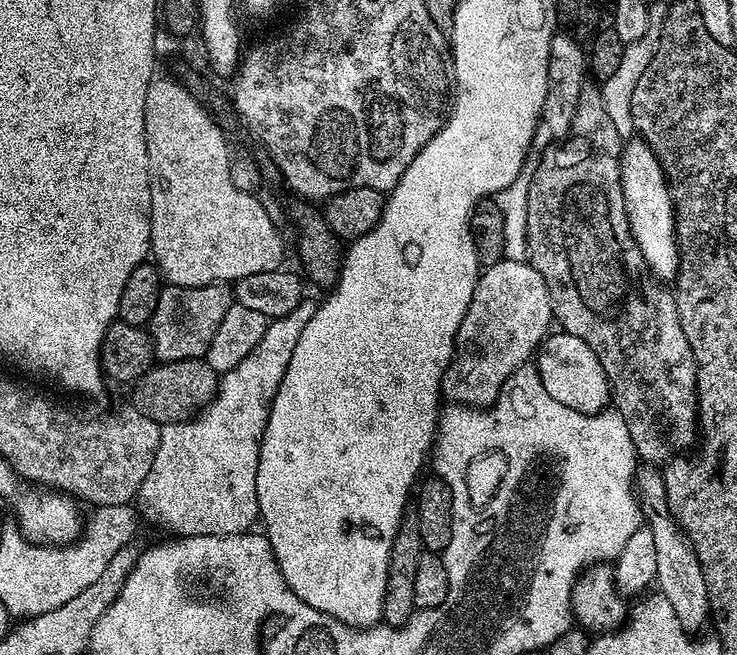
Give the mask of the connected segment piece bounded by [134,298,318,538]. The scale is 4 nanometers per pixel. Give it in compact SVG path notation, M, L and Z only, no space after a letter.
M304 298L297 308L290 310L290 314L275 317L262 334L262 342L258 342L258 346L254 346L254 350L250 350L250 354L246 354L246 358L242 358L242 362L238 362L234 370L219 377L216 397L199 416L183 420L181 424L166 424L161 427L154 466L150 466L150 474L146 474L134 501L136 512L144 520L146 518L150 523L165 528L168 534L176 538L233 536L249 531L255 525L252 523L257 523L260 507L256 497L256 475L260 443L272 403L286 374L286 366L290 366L290 354L294 346L298 346L298 337L302 330L306 330L306 322L314 318L317 307L317 301Z

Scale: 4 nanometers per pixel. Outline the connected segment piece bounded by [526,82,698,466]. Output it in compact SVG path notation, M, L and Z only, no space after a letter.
M585 83L570 135L541 158L532 181L526 184L526 260L542 274L546 290L550 290L555 323L571 336L582 338L594 350L598 362L602 362L611 403L630 430L637 457L649 465L660 466L687 453L684 451L695 440L697 443L696 363L690 342L682 334L673 289L661 286L656 276L646 275L644 254L632 237L621 180L622 139L616 128L617 121L606 114L600 88L595 83Z

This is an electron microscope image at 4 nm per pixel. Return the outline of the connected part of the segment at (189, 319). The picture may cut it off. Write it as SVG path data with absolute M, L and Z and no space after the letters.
M227 283L207 284L197 288L183 288L168 284L161 287L158 307L146 326L152 337L152 350L160 362L170 360L198 360L207 353L214 330L226 318L226 310L234 303L234 292Z

